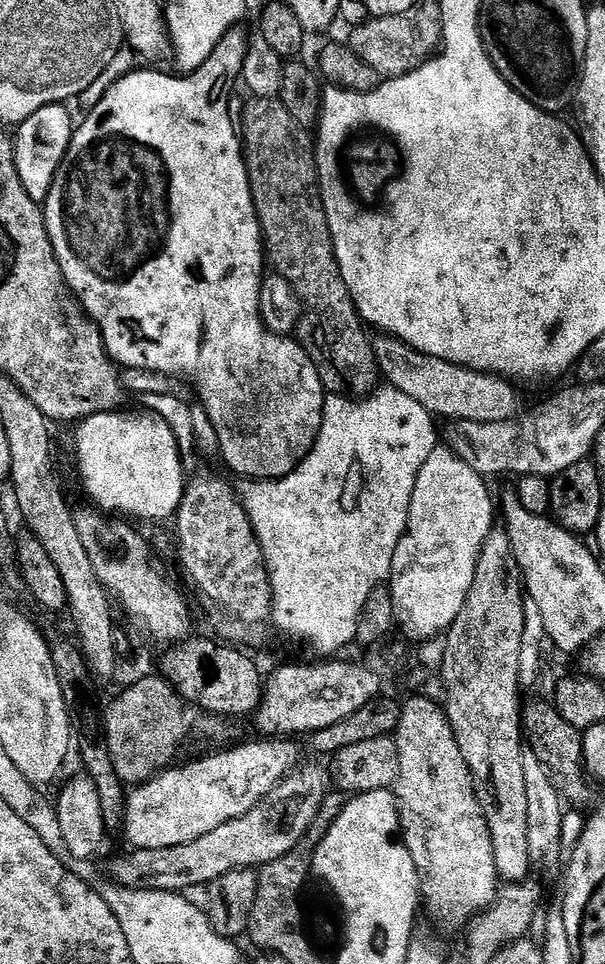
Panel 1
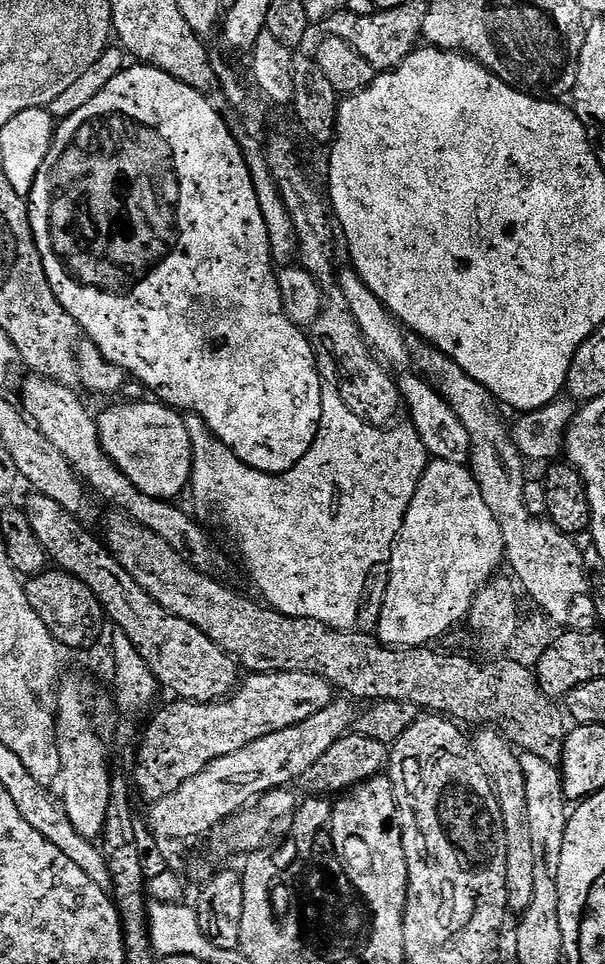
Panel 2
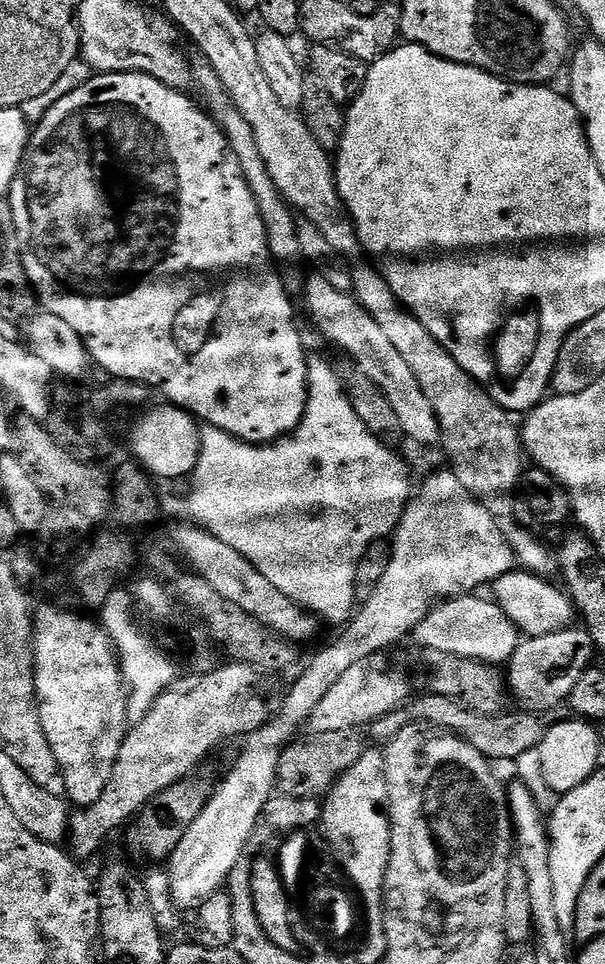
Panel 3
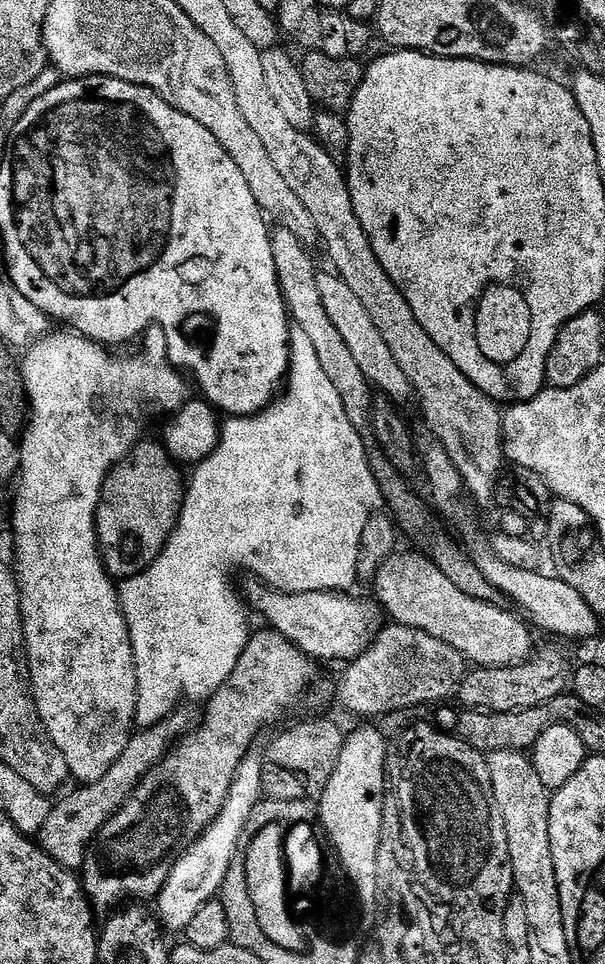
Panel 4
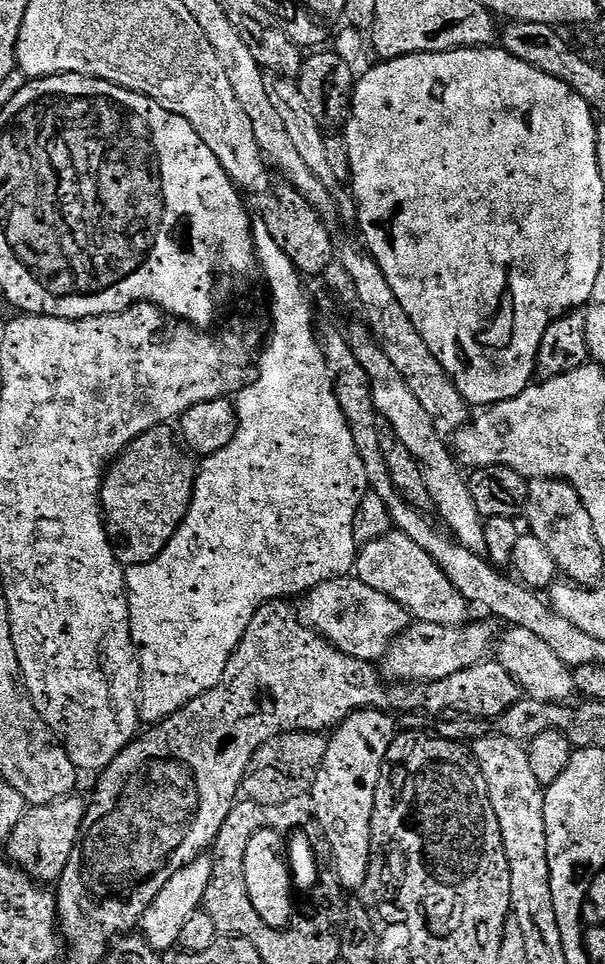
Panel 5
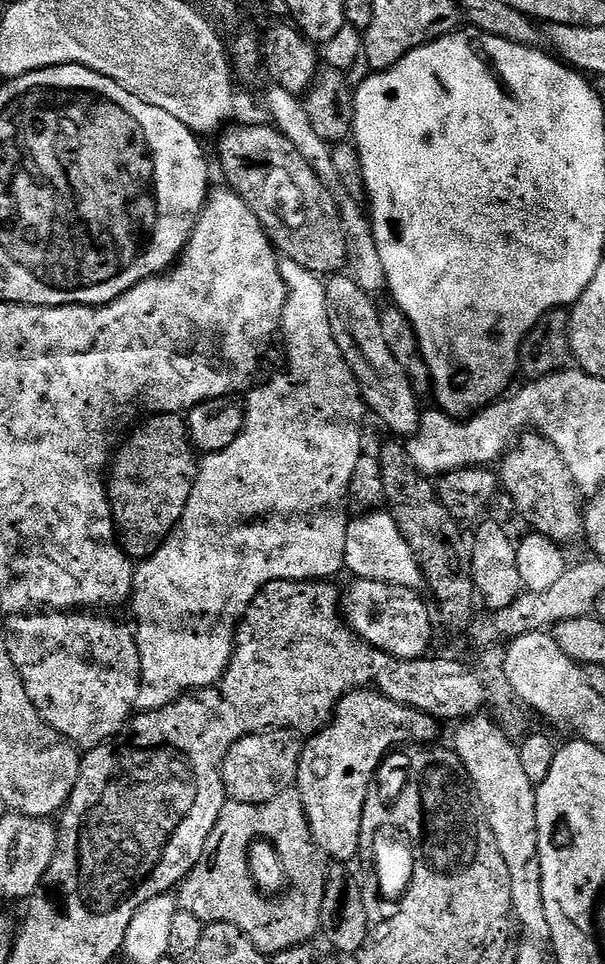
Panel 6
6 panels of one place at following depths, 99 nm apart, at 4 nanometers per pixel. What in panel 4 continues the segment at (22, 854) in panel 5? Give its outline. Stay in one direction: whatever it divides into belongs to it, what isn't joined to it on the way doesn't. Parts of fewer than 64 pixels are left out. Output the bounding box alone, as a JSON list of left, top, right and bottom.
[38,710,189,869]

